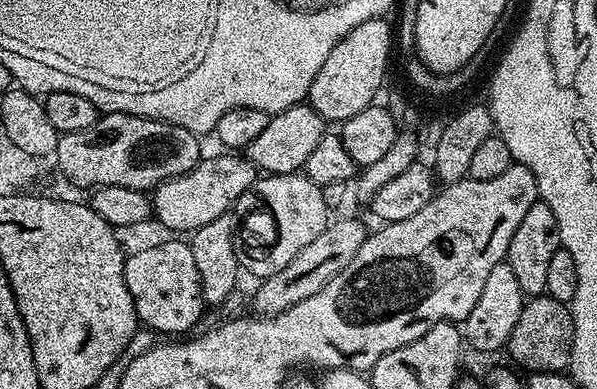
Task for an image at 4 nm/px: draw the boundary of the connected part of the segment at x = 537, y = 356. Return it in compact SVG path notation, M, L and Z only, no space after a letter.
M545 294L529 297L520 310L520 319L512 329L508 353L519 369L531 372L565 373L570 367L572 342L574 341L574 315L569 307Z

